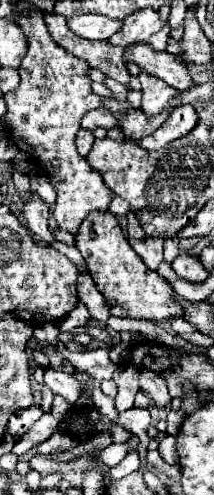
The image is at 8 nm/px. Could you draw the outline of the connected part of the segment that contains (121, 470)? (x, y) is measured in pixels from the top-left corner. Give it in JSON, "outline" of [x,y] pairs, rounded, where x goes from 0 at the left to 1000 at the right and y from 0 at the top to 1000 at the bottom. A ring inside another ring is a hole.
{"outline":[[[640,909],[603,911],[593,923],[584,923],[547,943],[528,943],[528,947],[509,952],[509,964],[519,964],[519,968],[565,968],[565,964],[640,952],[650,939],[659,939],[659,935],[650,935],[650,915]]]}

